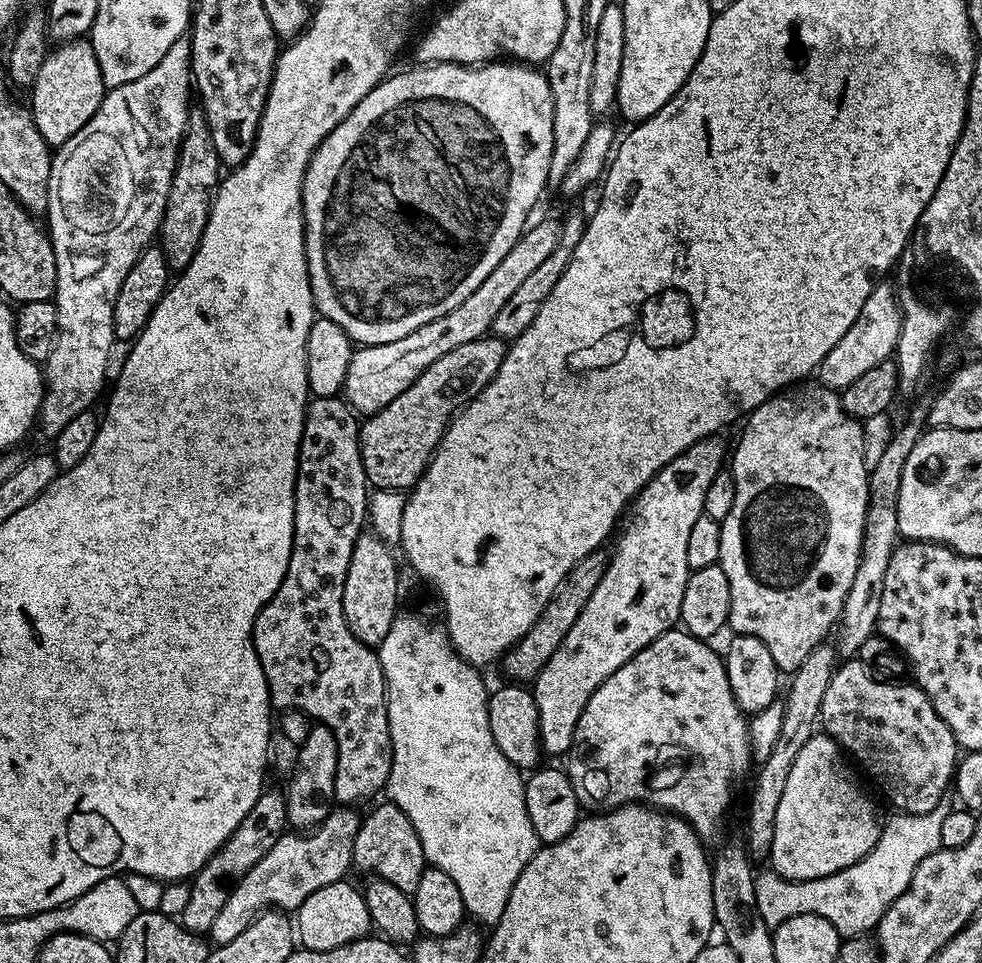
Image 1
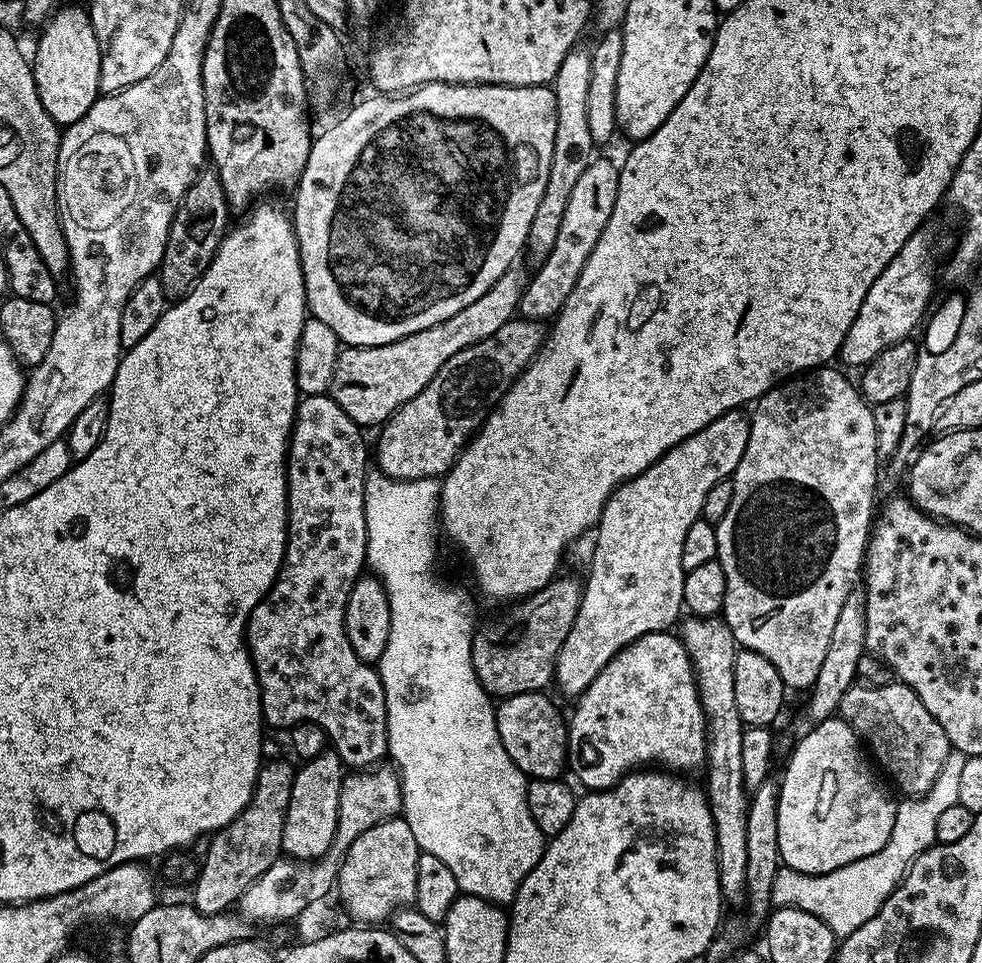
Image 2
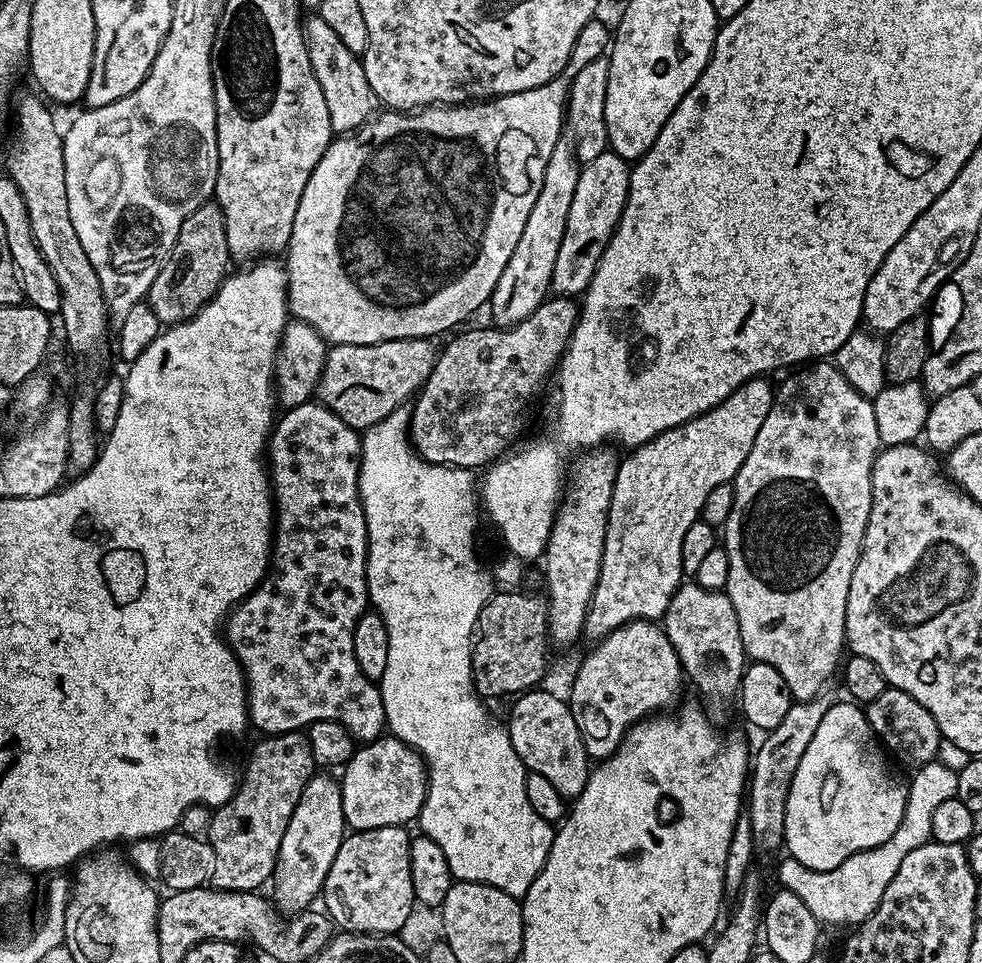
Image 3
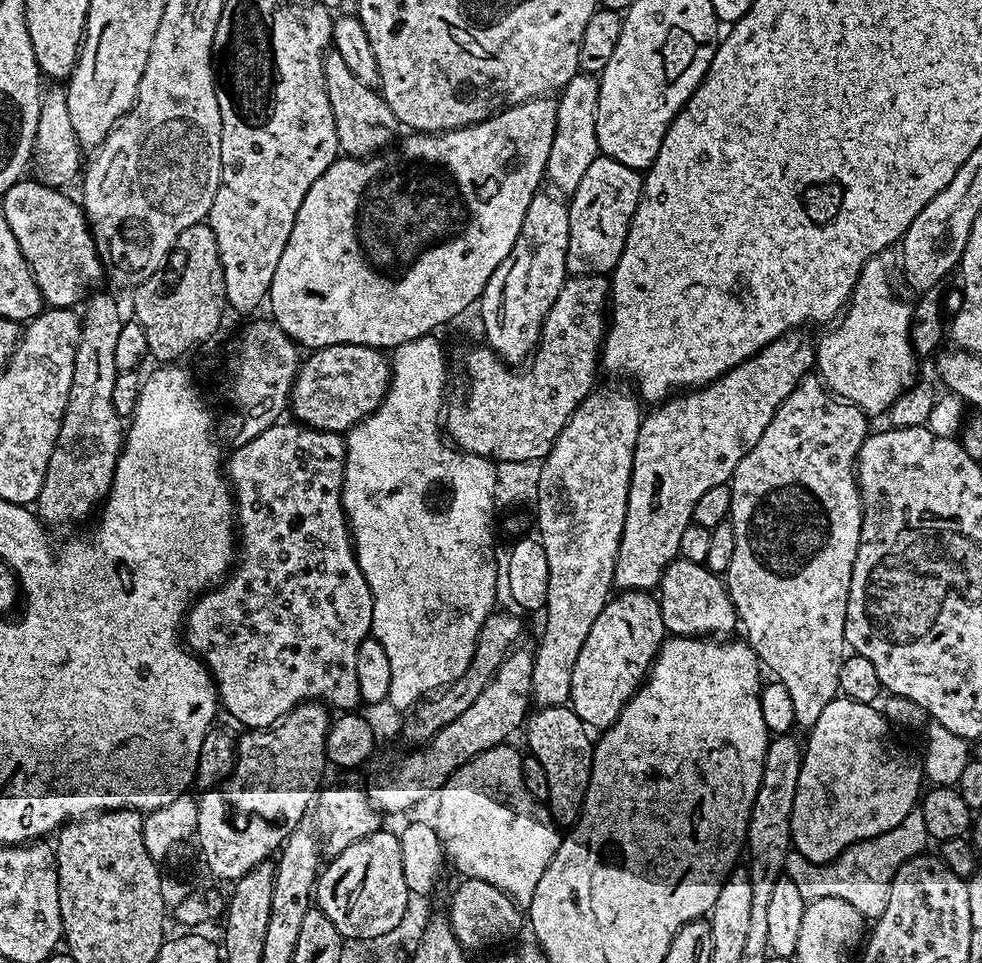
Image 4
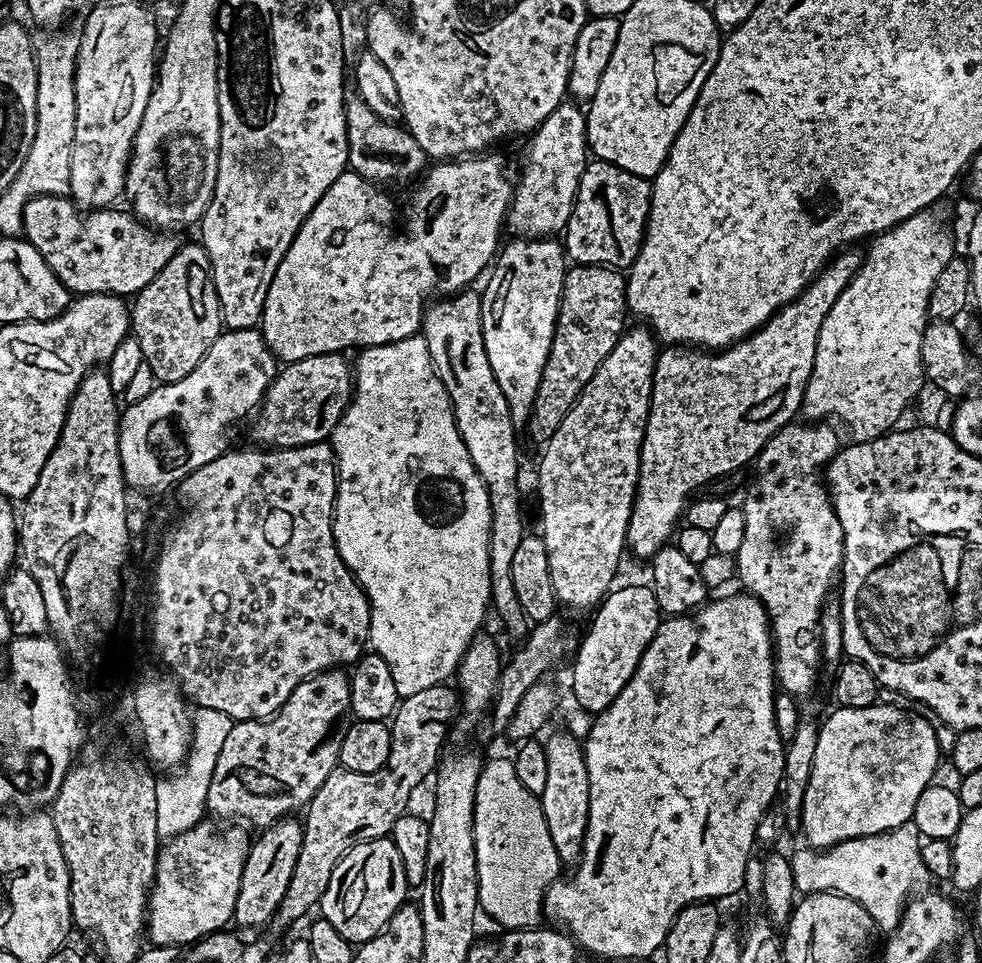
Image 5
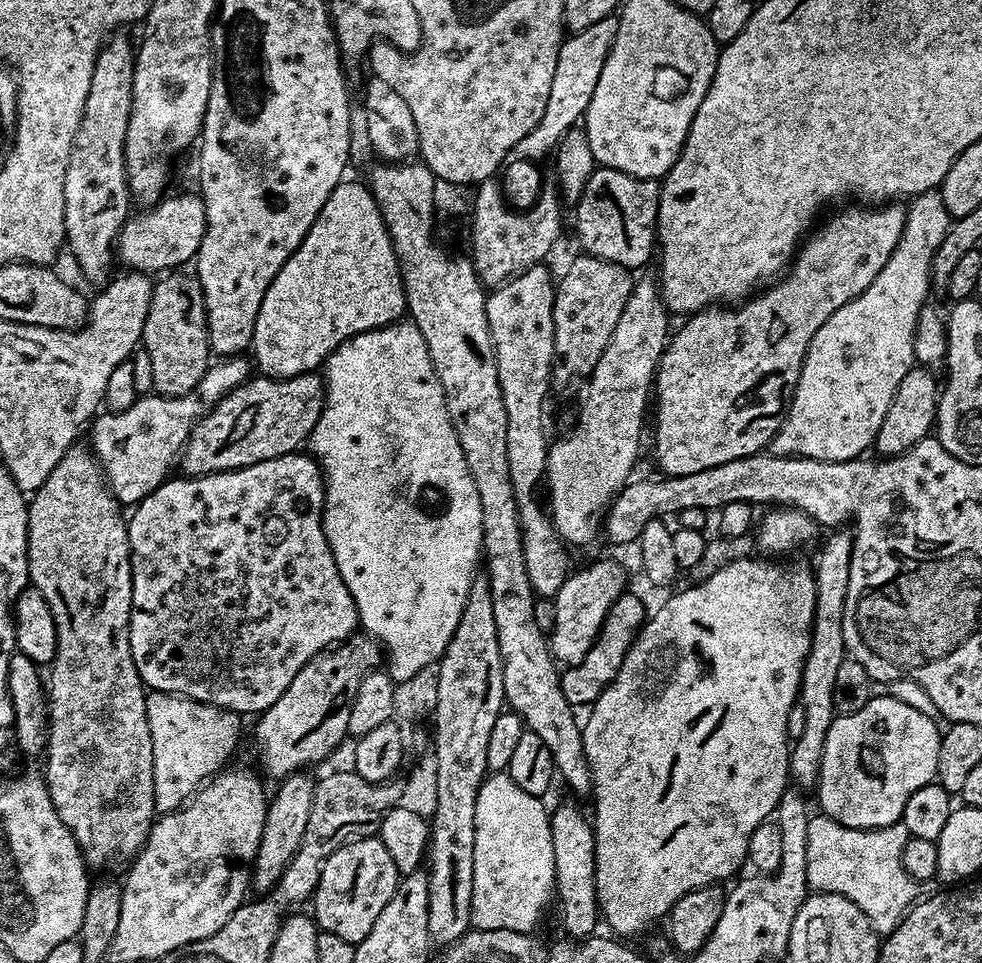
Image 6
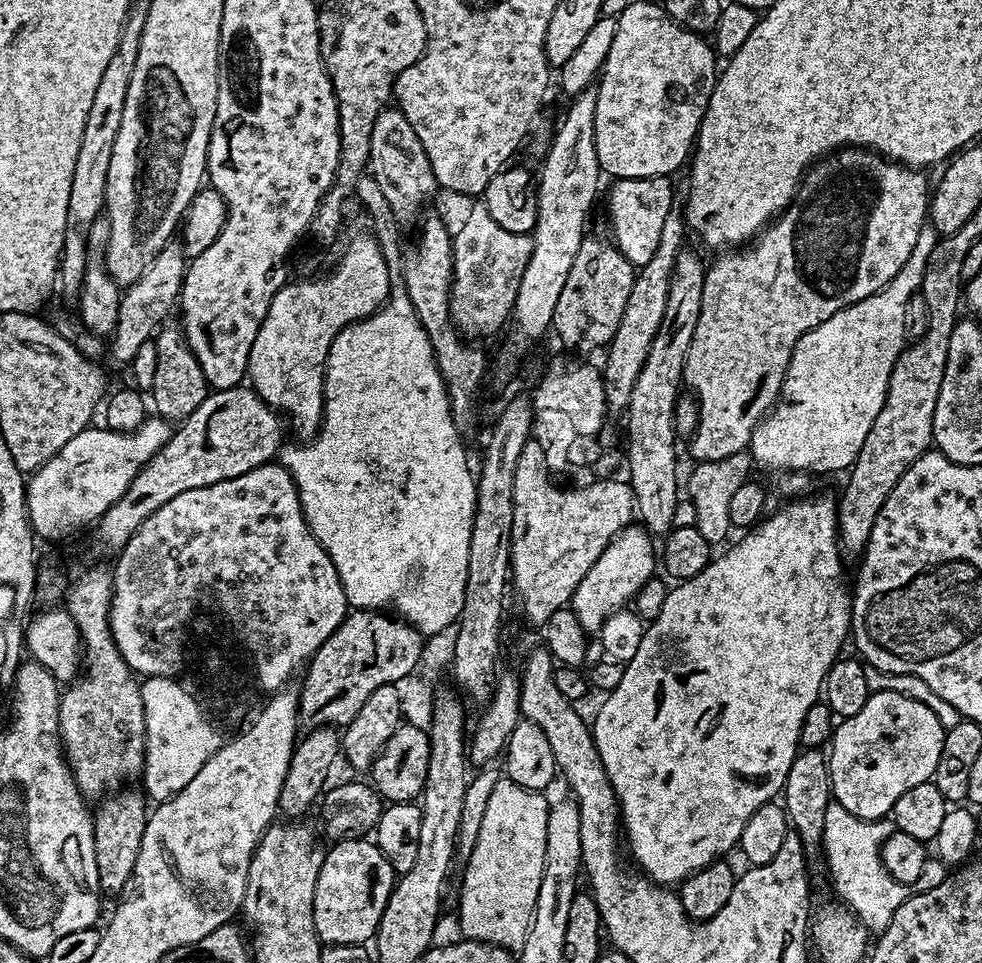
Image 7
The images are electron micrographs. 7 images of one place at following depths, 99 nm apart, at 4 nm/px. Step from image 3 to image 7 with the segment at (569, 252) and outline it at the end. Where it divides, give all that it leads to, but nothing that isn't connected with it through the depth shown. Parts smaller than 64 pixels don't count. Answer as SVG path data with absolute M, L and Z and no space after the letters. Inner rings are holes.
M667 176L616 180L608 192L608 224L612 227L611 239L617 250L633 266L649 262L658 247L658 238L661 237L666 214L669 214L674 201L672 182Z

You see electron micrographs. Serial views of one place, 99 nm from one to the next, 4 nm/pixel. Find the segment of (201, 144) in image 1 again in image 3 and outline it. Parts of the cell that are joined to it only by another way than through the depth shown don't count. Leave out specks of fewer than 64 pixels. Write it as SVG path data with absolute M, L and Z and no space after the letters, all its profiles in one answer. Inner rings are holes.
M209 202L198 206L198 210L182 222L182 230L178 230L172 252L162 270L158 270L158 278L154 278L146 297L150 310L154 310L161 325L181 324L198 314L202 305L220 289L220 283L229 271L228 264L226 222L219 204Z

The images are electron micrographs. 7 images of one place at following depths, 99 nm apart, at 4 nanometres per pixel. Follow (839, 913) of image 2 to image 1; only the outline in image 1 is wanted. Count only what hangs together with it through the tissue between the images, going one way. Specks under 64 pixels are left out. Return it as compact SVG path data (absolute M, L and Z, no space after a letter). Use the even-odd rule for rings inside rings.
M942 802L926 814L896 814L889 824L887 821L881 827L878 842L862 860L829 876L813 880L787 880L785 876L780 876L774 871L761 871L756 878L756 908L760 911L760 917L768 923L769 929L774 930L782 922L786 922L786 918L794 918L798 914L818 914L826 918L834 926L834 930L838 930L841 938L871 933L879 924L882 914L886 914L886 910L894 902L894 898L901 896L910 886L910 878L914 878L918 862L922 862L922 858L934 854L941 847L942 821L949 810L949 805Z

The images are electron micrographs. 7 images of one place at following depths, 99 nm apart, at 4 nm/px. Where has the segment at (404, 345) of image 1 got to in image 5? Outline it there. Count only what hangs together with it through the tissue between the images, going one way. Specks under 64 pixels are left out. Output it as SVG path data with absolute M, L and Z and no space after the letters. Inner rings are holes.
M331 352L285 363L277 371L251 421L252 436L256 439L253 441L270 448L297 448L325 443L352 398L354 368L348 358L347 355Z

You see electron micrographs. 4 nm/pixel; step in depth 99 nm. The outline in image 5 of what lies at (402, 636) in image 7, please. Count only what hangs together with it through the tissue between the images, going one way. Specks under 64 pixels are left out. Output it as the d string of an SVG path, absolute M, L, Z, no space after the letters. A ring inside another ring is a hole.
M329 668L306 678L294 686L294 694L286 698L275 716L267 720L237 720L219 751L217 766L210 781L207 811L221 816L224 822L253 824L256 830L263 830L276 820L282 820L307 809L318 786L340 763L340 743L344 737L340 719L349 715L348 695L350 694L349 673L340 668Z

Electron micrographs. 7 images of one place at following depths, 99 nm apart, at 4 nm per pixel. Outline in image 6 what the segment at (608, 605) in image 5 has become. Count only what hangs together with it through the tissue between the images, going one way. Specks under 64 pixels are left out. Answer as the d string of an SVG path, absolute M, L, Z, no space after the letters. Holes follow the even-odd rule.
M625 594L616 600L614 620L615 616L616 632L601 631L600 639L586 654L586 658L582 658L580 664L574 664L563 669L560 677L562 694L566 694L566 698L573 706L581 706L580 704L591 706L600 697L602 690L606 690L606 686L618 674L637 632L640 631L646 619L646 611L644 612L644 604L638 597Z

